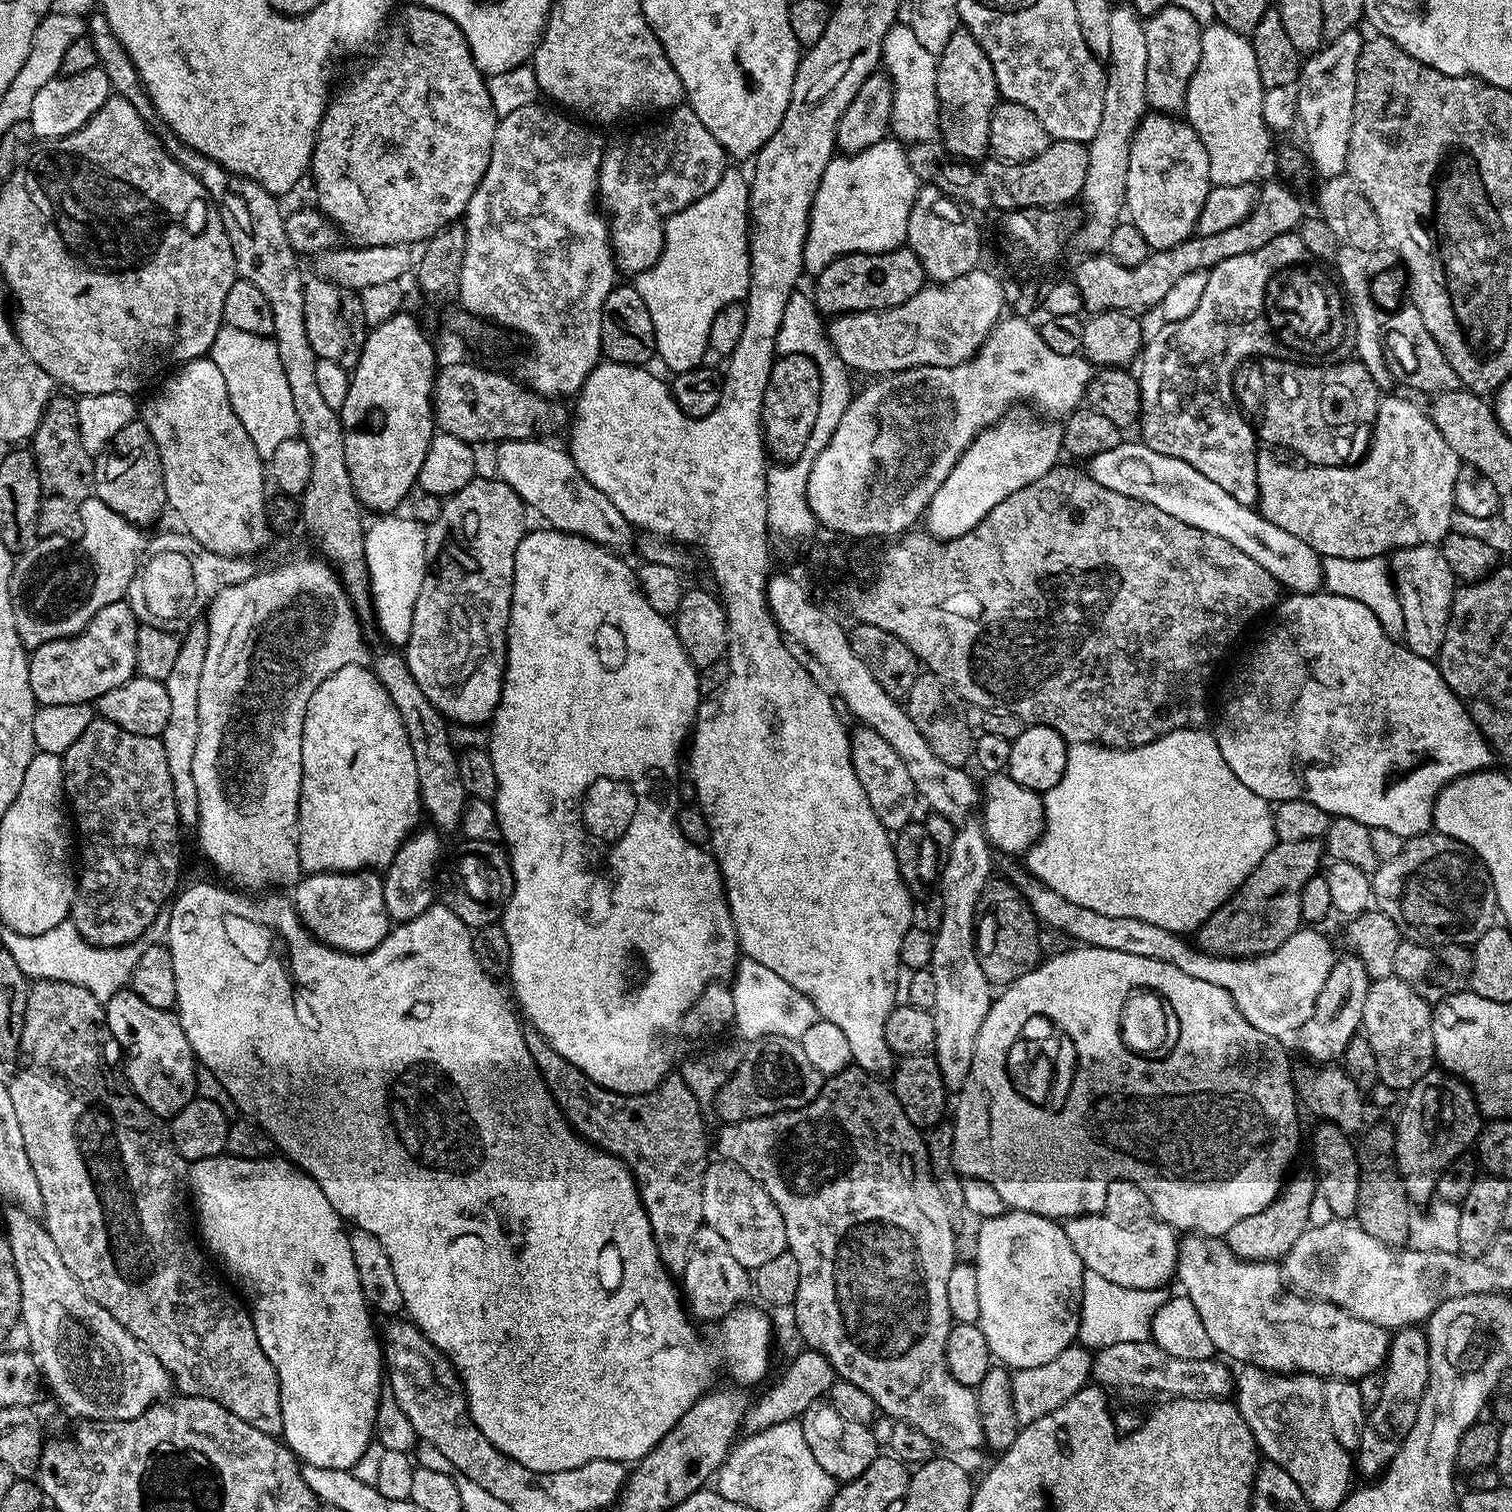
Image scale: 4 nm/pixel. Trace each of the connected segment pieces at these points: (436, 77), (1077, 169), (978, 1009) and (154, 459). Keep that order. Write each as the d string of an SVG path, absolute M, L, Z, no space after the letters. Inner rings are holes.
M409 6L401 14L400 25L397 26L396 32L400 35L396 44L386 45L384 53L361 76L354 77L352 84L346 85L337 96L335 93L329 99L328 109L325 110L320 128L316 132L316 147L312 149L310 176L316 179L315 203L325 216L329 216L335 222L343 239L345 236L348 239L345 241L349 245L358 248L373 248L387 244L416 246L416 243L419 245L421 242L431 240L434 234L438 234L448 225L457 223L467 213L470 198L490 166L496 137L498 115L492 104L491 94L488 92L488 80L476 64L468 40L456 23L446 18L446 14L438 14L438 10Z
M1052 140L1048 149L1038 158L1021 164L1013 164L988 158L983 161L982 171L986 186L990 186L993 205L1000 210L1023 210L1025 208L1054 208L1067 205L1081 195L1088 169L1088 144L1073 140Z
M969 818L956 829L953 844L946 851L948 861L944 864L944 873L940 876L938 893L942 898L941 926L934 932L934 958L931 970L934 974L934 983L938 985L938 1002L931 1008L934 1018L934 1034L936 1035L936 1065L942 1074L942 1082L949 1093L959 1093L960 1087L966 1082L970 1074L970 1062L974 1058L974 1046L978 1030L982 1030L982 1022L990 1010L994 999L993 985L988 983L986 974L982 974L982 966L976 957L976 922L978 919L978 905L982 890L990 882L988 876L992 872L992 854L989 839L985 835L983 823Z
M143 419L131 420L129 424L122 426L122 430L118 430L118 434L112 439L110 451L103 460L104 465L101 463L96 473L94 495L106 502L106 506L110 506L114 514L122 514L122 518L126 518L126 522L131 524L145 526L144 524L154 523L166 512L168 499L162 462L158 446Z

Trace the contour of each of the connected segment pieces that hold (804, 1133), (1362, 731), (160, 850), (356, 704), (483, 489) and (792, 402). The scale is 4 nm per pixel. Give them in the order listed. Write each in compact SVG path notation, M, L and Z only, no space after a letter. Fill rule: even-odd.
M849 1066L836 1075L825 1079L818 1098L801 1108L776 1112L773 1116L763 1116L757 1120L743 1120L721 1127L720 1137L715 1137L714 1148L721 1152L725 1161L739 1166L750 1178L760 1181L760 1185L770 1194L774 1206L778 1206L778 1214L782 1214L782 1222L786 1226L788 1239L787 1251L798 1262L798 1294L792 1303L791 1311L796 1312L796 1328L805 1340L807 1347L813 1352L821 1352L830 1362L833 1372L839 1379L854 1382L876 1404L881 1413L885 1412L896 1422L910 1426L918 1426L926 1438L932 1440L937 1449L949 1448L952 1452L968 1452L971 1448L984 1444L982 1424L978 1418L976 1394L973 1389L962 1386L948 1372L944 1347L954 1323L950 1314L950 1302L946 1302L946 1281L950 1278L950 1270L958 1262L956 1242L958 1236L951 1230L952 1212L944 1200L942 1190L932 1176L928 1164L927 1146L921 1129L916 1128L906 1118L906 1110L898 1102L895 1091L883 1079L870 1076L855 1066Z
M1327 590L1298 592L1285 595L1277 603L1274 615L1276 617L1272 620L1272 628L1261 630L1244 664L1237 666L1228 684L1228 693L1220 704L1220 717L1214 727L1218 750L1222 750L1226 766L1230 766L1230 770L1238 774L1238 782L1250 786L1254 794L1269 802L1314 802L1314 806L1318 806L1318 810L1326 810L1329 817L1354 818L1354 822L1362 822L1367 828L1390 830L1393 834L1407 838L1421 836L1433 827L1432 808L1436 804L1436 796L1441 788L1448 785L1449 780L1457 780L1459 776L1469 776L1471 772L1482 772L1493 767L1492 747L1464 709L1463 702L1452 693L1450 686L1446 686L1439 667L1429 657L1414 654L1403 643L1388 637L1378 618L1374 618L1374 613L1367 606L1362 606L1362 602L1354 602L1354 598L1342 598Z
M93 718L90 726L69 744L72 745L62 752L64 795L74 817L78 856L84 859L84 869L78 872L70 919L81 938L95 948L135 945L136 939L159 918L160 911L162 916L166 905L181 887L182 825L174 802L170 766L166 766L164 741L158 736L130 734L114 726L114 722Z
M362 664L342 666L314 694L310 694L310 702L306 706L306 714L302 722L302 790L298 806L298 858L300 867L305 873L313 872L362 872L365 870L383 870L398 854L398 850L409 836L417 831L421 823L422 807L419 792L417 767L414 764L414 751L410 750L410 738L406 738L406 726L402 726L402 718L390 702L390 694L378 682L375 671Z
M475 478L464 489L460 489L447 497L443 501L441 513L438 514L437 520L427 525L426 558L428 559L429 572L424 576L422 590L416 593L418 602L414 604L412 623L408 625L408 639L403 645L402 655L410 674L414 678L414 682L418 682L422 694L426 694L426 698L430 700L430 706L438 709L444 719L453 725L487 725L491 721L492 715L496 713L496 707L500 701L502 686L504 685L504 668L508 665L508 619L510 618L512 587L514 586L514 554L518 550L518 542L522 542L526 531L524 512L526 513L525 503L502 479L481 480L481 478Z
M781 355L772 365L760 419L764 429L764 442L773 461L796 461L802 454L814 422L817 421L820 394L819 366L809 356Z

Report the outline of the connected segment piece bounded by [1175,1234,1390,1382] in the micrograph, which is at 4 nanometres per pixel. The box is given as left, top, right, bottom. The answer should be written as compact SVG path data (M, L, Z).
M1188 1234L1177 1243L1175 1279L1196 1307L1217 1353L1222 1352L1229 1361L1237 1360L1240 1366L1253 1364L1267 1368L1269 1372L1307 1372L1310 1376L1355 1382L1383 1369L1388 1356L1389 1329L1354 1318L1325 1300L1305 1298L1299 1292L1289 1290L1279 1279L1276 1281L1272 1277L1272 1268L1268 1262L1240 1260L1221 1237Z

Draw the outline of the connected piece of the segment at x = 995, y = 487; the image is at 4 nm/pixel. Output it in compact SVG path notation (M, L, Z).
M1024 406L1003 416L991 428L984 429L960 455L960 461L929 502L926 513L928 535L943 542L974 530L974 526L978 526L998 502L1010 498L1010 494L1022 490L1022 486L1038 482L1038 478L1057 467L1059 460L1056 459L1062 456L1063 442L1064 433L1055 419L1041 418Z

